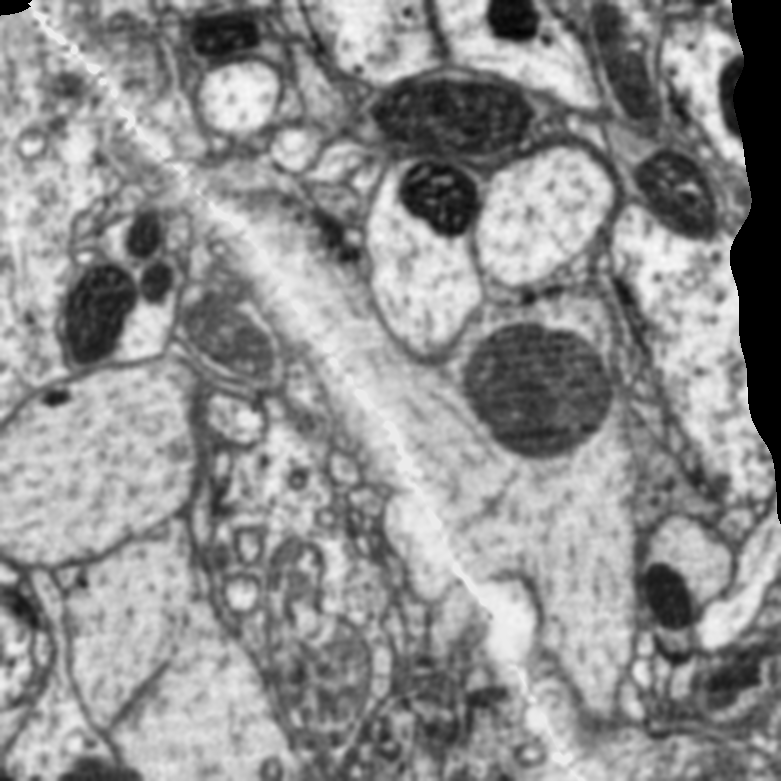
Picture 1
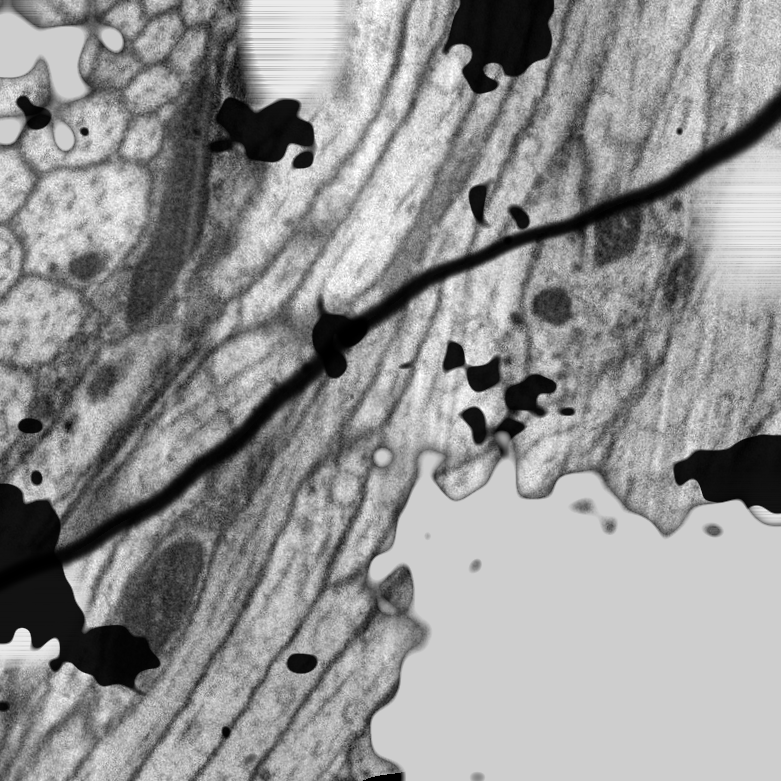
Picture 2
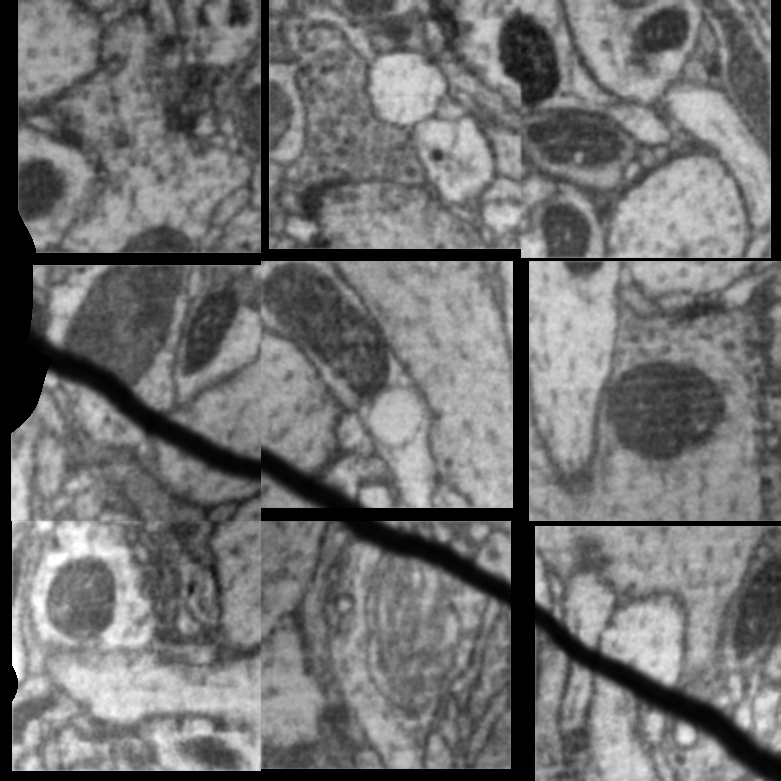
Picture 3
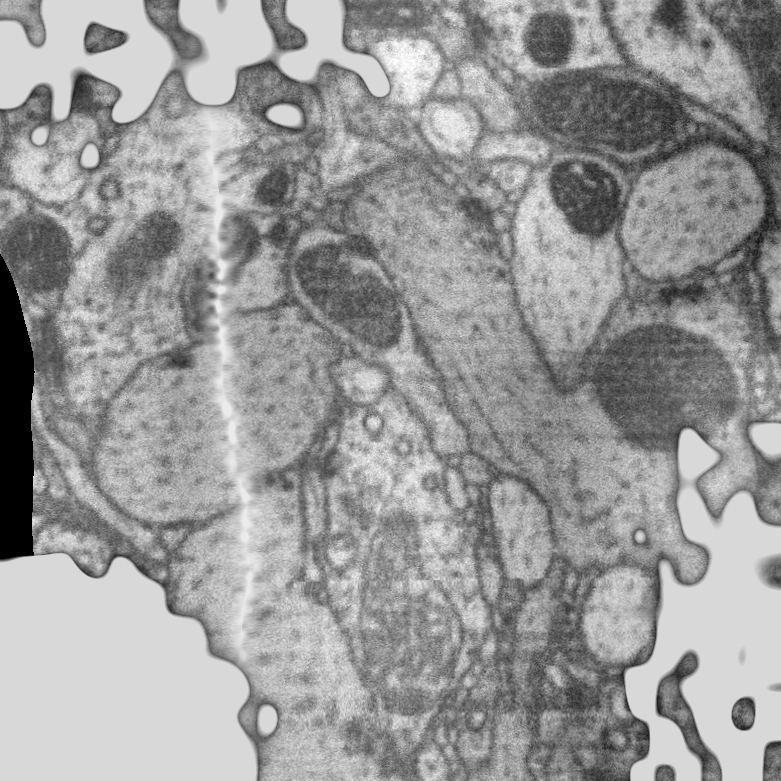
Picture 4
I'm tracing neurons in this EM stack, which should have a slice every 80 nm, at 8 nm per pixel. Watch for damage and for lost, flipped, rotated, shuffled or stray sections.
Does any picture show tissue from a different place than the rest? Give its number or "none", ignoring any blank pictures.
2

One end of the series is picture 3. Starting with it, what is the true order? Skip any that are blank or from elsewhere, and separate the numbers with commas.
3, 4, 1

